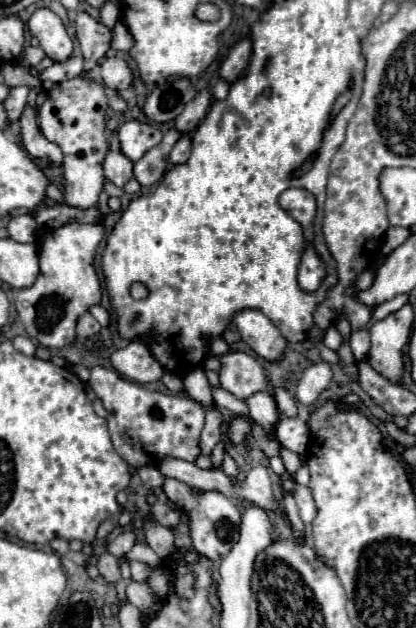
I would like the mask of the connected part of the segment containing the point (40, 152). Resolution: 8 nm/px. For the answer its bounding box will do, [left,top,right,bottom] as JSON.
[21,107,63,167]

